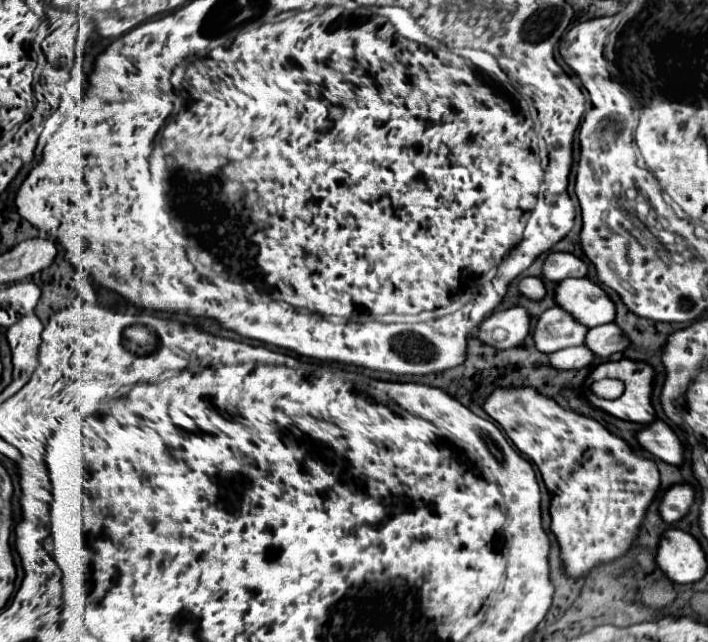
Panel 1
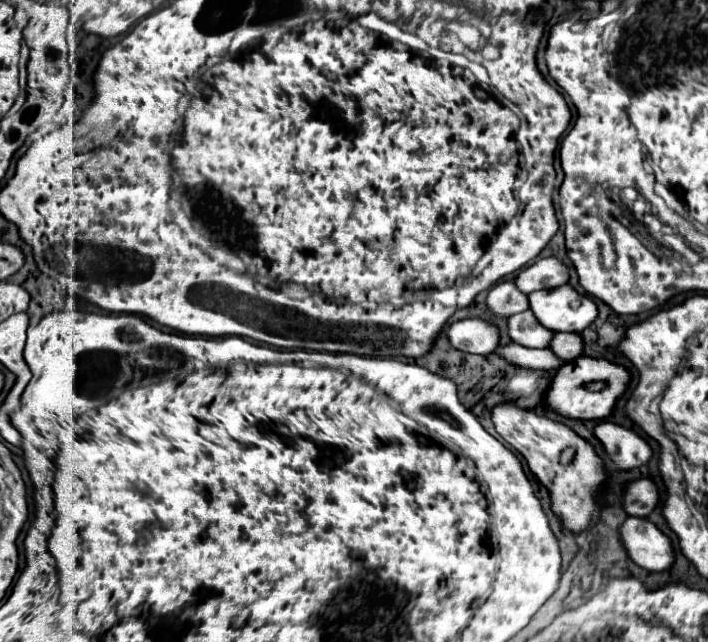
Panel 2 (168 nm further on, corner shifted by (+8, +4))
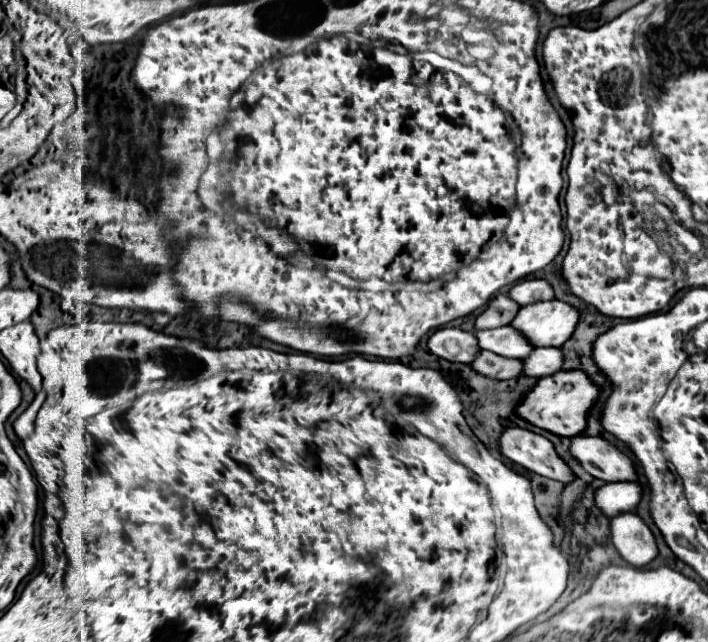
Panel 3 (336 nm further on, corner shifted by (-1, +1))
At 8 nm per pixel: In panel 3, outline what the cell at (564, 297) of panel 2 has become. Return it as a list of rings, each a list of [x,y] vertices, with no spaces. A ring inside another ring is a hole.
[[[562,300],[528,304],[518,310],[510,326],[518,330],[534,348],[560,348],[574,332],[578,310]]]

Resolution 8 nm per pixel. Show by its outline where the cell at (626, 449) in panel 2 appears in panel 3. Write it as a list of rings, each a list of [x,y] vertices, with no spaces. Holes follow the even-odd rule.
[[[574,436],[570,440],[570,454],[594,478],[600,478],[606,482],[636,480],[632,458],[602,438]]]

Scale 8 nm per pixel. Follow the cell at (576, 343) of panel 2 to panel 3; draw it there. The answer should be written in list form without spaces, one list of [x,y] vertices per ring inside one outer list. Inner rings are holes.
[[[534,348],[522,360],[522,376],[544,378],[558,372],[562,366],[562,350],[558,348]]]

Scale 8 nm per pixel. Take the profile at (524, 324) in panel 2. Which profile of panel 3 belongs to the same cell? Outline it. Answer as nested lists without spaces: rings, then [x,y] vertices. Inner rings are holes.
[[[508,326],[494,328],[494,330],[478,330],[478,332],[474,332],[474,336],[476,336],[478,346],[482,350],[494,352],[494,354],[504,356],[504,358],[524,358],[532,350]]]

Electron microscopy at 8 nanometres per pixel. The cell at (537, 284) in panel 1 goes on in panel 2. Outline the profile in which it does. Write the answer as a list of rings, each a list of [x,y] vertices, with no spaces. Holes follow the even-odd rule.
[[[503,281],[489,291],[487,307],[501,317],[511,317],[529,307],[529,297],[517,289],[515,281]]]

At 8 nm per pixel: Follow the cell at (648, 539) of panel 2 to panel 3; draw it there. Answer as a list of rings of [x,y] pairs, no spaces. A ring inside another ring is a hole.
[[[618,514],[610,518],[610,536],[612,544],[632,566],[646,566],[652,558],[658,556],[656,540],[644,520],[636,514]]]

